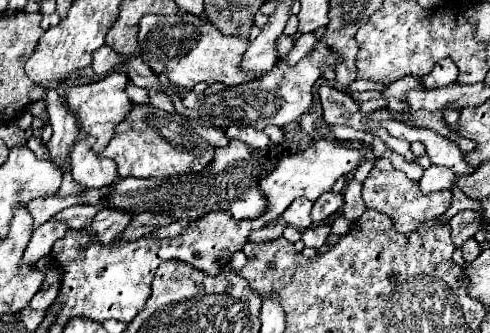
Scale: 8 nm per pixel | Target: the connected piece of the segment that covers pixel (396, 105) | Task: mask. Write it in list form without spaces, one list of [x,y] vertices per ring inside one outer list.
[[[405,76],[405,78],[399,78],[395,82],[391,82],[391,86],[385,86],[385,90],[381,92],[381,98],[387,100],[387,110],[391,112],[399,112],[403,110],[403,98],[405,98],[405,92],[411,90],[411,88],[419,88],[419,82],[417,78],[411,78],[411,76]]]

